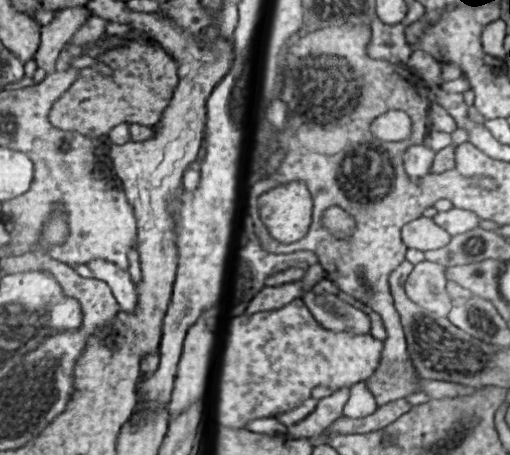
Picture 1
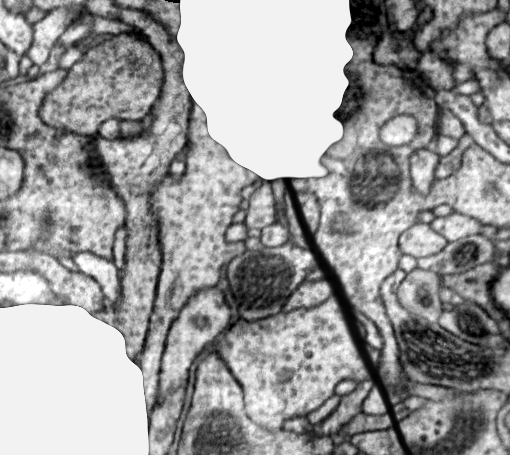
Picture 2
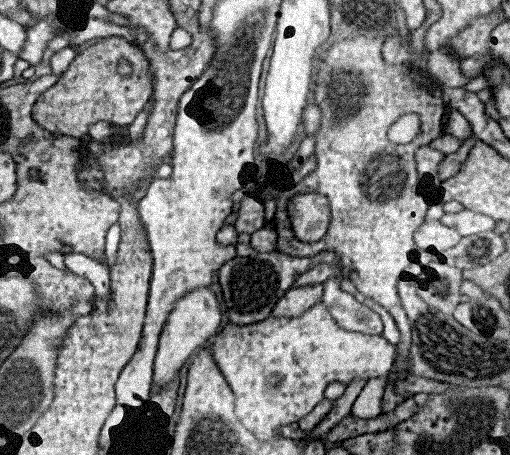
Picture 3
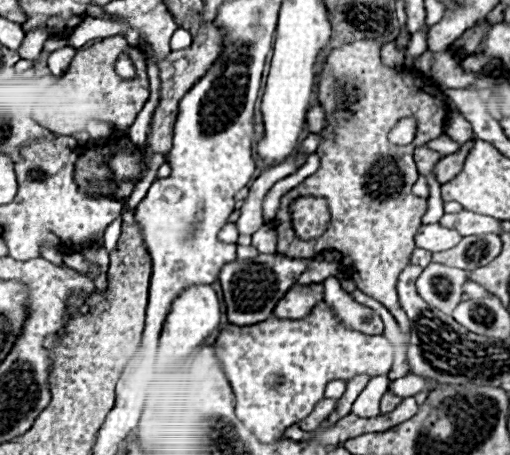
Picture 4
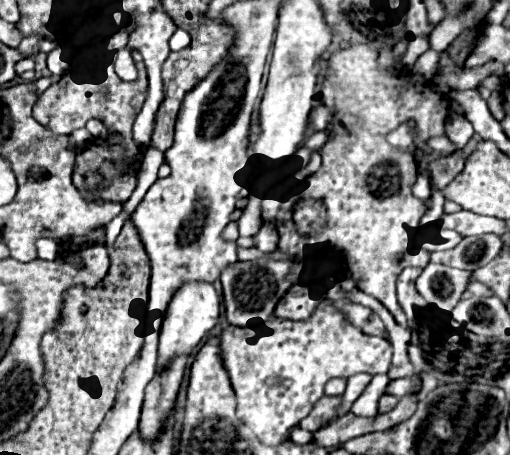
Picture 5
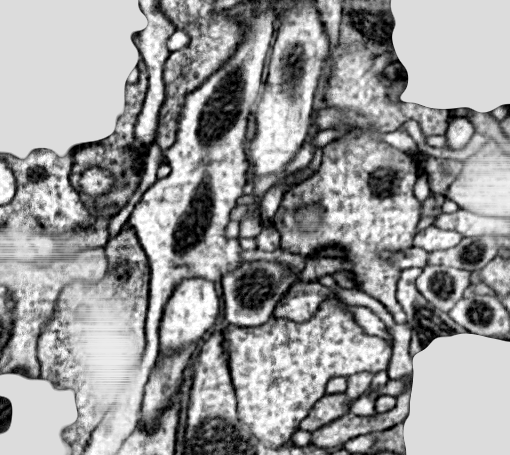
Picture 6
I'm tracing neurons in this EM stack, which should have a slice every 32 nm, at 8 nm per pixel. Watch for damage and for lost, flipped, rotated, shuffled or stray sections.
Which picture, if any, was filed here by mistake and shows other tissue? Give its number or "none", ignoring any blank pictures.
none

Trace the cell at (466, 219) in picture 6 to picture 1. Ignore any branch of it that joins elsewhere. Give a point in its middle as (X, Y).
(455, 221)

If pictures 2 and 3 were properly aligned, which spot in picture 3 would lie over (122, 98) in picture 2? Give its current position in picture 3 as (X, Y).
(113, 101)

